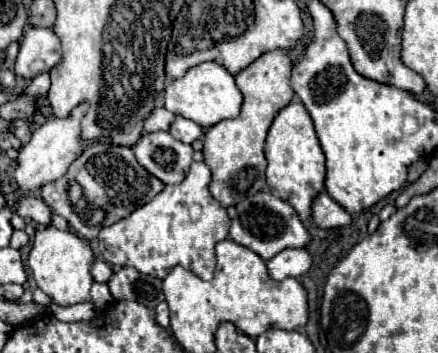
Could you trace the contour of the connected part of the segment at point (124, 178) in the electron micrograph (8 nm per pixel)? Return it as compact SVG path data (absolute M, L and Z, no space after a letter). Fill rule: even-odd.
M95 141L85 147L83 155L69 167L69 171L61 179L45 183L41 187L41 197L55 213L63 215L69 221L69 225L75 233L93 241L95 235L101 231L101 227L113 225L119 219L127 217L137 207L141 207L143 203L149 203L157 193L163 191L163 187L165 185L157 177L147 173L137 163L131 147ZM73 181L77 181L83 191L83 197L79 201L81 207L79 205L73 207L69 203L69 185Z

